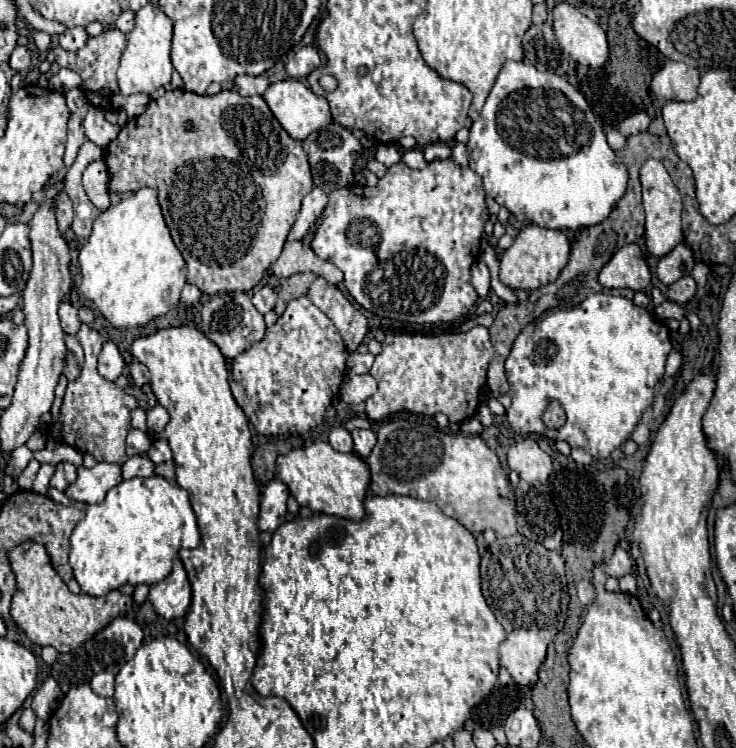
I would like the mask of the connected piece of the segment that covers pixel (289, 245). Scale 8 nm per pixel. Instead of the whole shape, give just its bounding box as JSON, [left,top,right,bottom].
[271,241,343,285]

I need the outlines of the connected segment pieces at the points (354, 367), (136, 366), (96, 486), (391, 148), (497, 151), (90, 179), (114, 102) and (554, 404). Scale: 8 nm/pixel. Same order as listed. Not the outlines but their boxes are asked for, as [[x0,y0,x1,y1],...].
[[347,353,375,373],[131,361,151,385],[65,463,123,503],[377,143,401,167],[467,61,627,229],[83,159,109,211],[111,95,149,117],[543,399,565,429]]

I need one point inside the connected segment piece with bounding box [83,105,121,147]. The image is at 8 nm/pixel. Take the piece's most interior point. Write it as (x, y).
(97, 128)

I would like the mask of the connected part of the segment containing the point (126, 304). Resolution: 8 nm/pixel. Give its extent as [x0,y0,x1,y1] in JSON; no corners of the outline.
[79,187,187,331]

